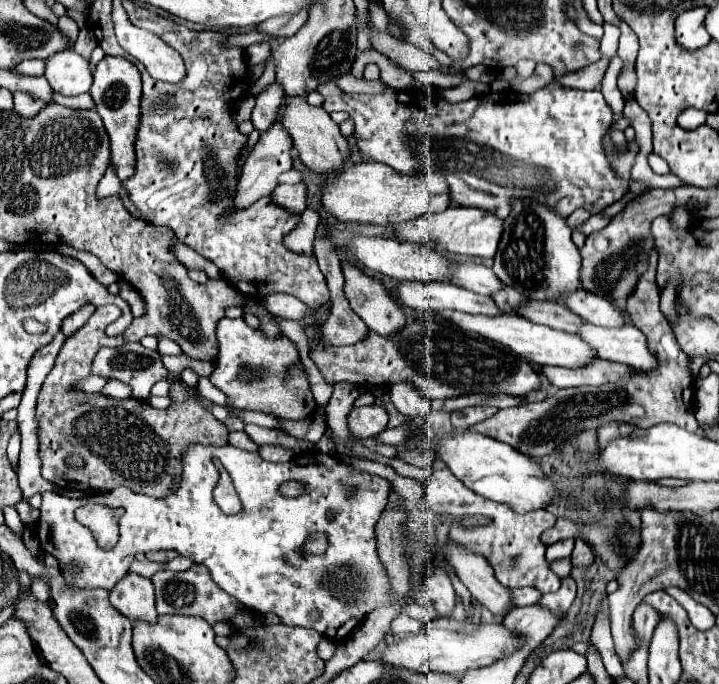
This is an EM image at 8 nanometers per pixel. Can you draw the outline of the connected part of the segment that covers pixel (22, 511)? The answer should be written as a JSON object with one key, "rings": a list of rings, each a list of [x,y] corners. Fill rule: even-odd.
{"rings":[[[18,502],[15,506],[16,510],[18,510],[18,514],[20,514],[20,518],[22,518],[22,523],[25,526],[31,526],[32,520],[38,520],[39,518],[39,510],[34,509],[28,502]]]}

